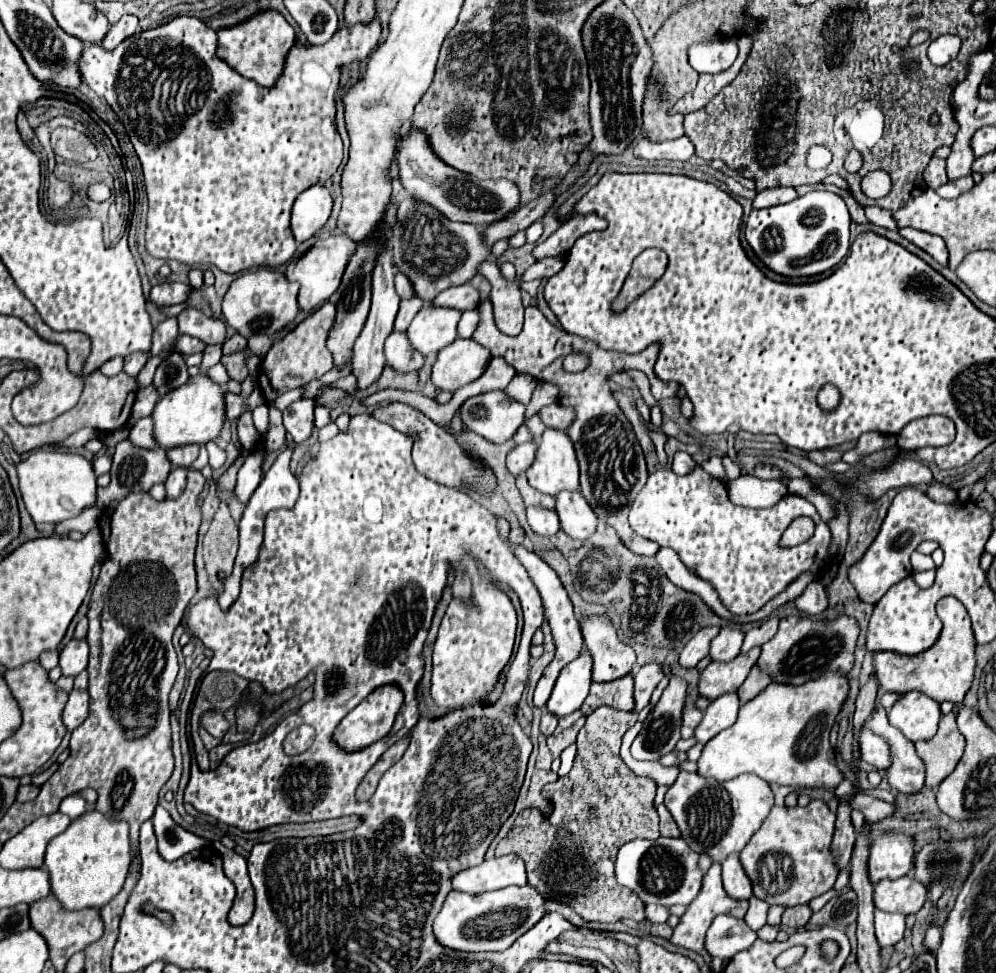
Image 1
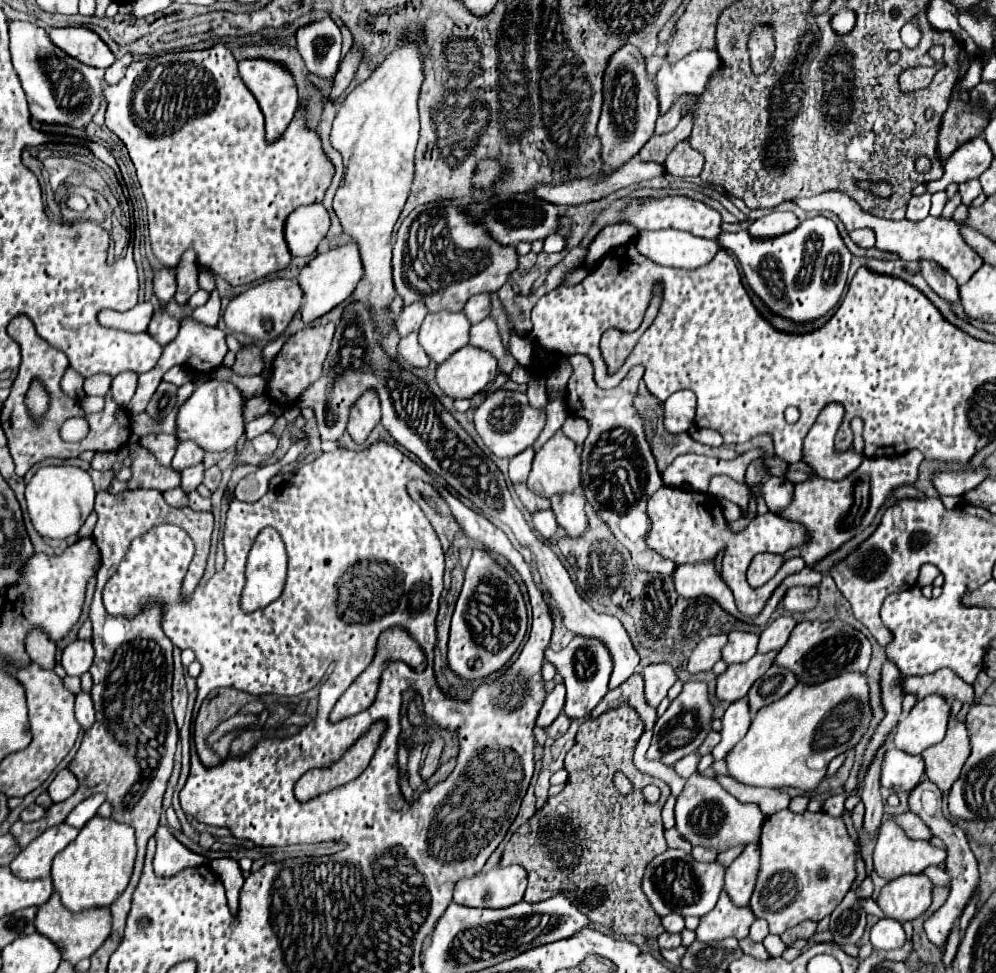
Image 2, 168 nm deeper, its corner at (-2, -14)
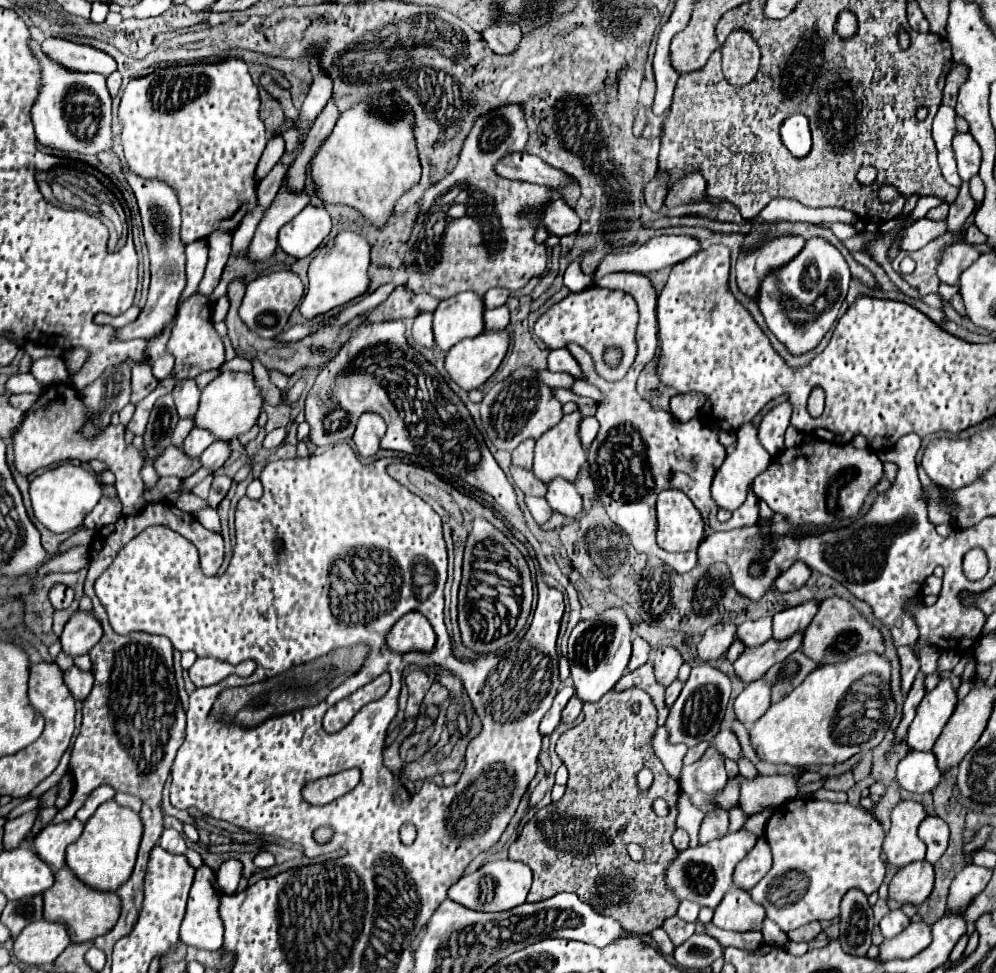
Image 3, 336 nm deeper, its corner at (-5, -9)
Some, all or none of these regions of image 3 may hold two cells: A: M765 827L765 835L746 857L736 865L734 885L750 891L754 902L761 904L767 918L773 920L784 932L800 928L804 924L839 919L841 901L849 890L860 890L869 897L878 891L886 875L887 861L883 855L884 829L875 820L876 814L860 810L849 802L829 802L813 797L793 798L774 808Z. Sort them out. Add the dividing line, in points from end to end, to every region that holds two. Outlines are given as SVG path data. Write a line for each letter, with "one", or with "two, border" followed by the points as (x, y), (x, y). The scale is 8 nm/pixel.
A: two, border (765, 835), (765, 840), (770, 848), (772, 863), (770, 869), (751, 891)

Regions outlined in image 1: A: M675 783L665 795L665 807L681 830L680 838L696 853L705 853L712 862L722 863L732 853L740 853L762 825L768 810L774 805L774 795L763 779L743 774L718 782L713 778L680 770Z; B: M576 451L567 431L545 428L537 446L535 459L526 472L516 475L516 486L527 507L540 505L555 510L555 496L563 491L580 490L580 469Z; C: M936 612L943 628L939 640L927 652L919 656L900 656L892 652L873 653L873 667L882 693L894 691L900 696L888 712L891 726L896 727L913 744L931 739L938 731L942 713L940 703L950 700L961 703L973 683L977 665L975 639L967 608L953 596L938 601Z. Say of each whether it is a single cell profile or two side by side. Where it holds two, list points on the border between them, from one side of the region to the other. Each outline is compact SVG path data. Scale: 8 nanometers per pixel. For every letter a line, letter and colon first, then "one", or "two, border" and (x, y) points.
A: one
B: two, border (526, 472), (526, 479), (533, 487), (554, 496)
C: two, border (900, 694), (909, 690), (920, 690), (939, 704)

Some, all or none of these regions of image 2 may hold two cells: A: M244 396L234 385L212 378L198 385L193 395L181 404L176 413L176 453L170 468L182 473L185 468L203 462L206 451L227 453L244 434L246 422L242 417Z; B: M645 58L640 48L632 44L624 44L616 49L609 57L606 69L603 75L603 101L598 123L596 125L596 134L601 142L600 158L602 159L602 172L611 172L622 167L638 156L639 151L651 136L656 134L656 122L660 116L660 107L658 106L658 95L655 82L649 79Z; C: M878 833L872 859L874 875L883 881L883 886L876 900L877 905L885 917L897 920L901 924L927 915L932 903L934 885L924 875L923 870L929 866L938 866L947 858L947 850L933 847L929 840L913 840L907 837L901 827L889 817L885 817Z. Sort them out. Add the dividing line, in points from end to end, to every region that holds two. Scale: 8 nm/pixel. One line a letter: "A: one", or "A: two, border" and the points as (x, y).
A: two, border (178, 443), (184, 440), (191, 440), (205, 451)
B: one
C: two, border (922, 873), (904, 874), (883, 883)

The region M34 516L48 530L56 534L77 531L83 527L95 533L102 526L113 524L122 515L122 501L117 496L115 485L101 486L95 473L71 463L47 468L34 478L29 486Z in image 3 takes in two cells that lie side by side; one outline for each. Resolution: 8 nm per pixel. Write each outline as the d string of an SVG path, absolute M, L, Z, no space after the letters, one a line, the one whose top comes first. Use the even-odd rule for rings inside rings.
M71 463L47 468L43 474L34 478L29 486L34 516L48 530L56 534L77 531L82 527L87 514L98 504L103 496L102 486L95 473Z
M104 485L102 486L102 490L103 496L101 500L98 501L95 509L92 509L92 512L87 514L82 524L83 529L92 531L93 533L102 528L102 526L113 524L117 519L123 517L122 501L117 496L115 485Z

